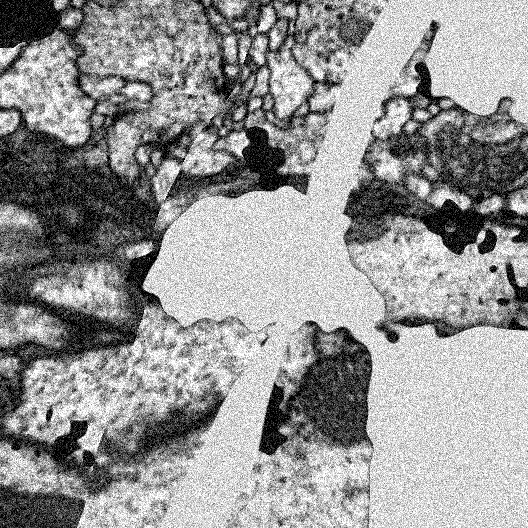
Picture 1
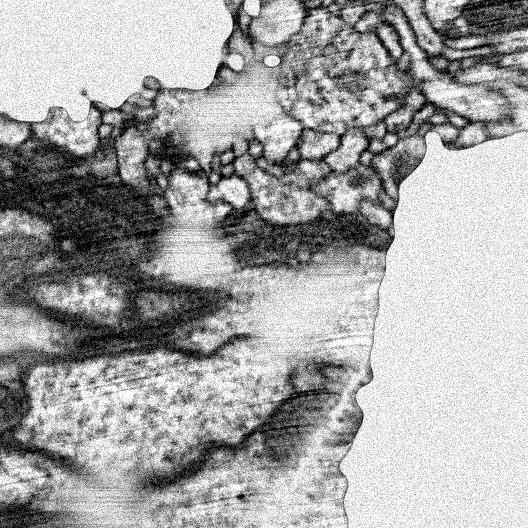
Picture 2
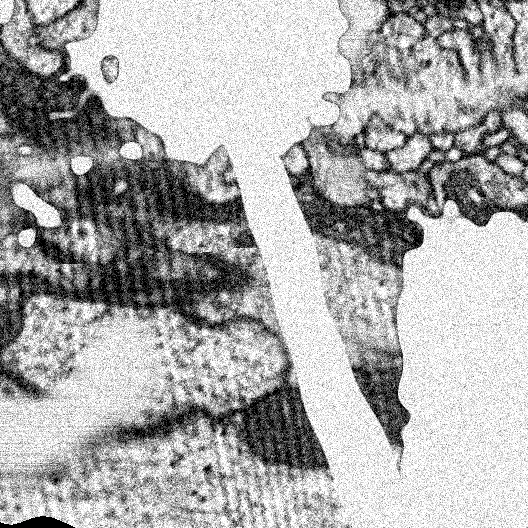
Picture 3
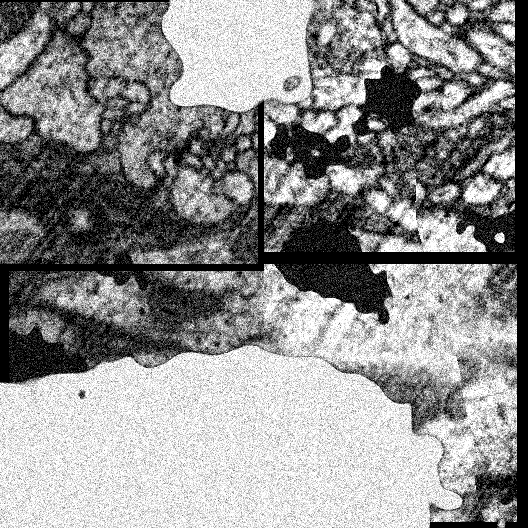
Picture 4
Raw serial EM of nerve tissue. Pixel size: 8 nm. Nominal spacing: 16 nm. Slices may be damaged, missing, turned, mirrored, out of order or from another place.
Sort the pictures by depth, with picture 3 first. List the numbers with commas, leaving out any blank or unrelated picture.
3, 2, 1, 4

